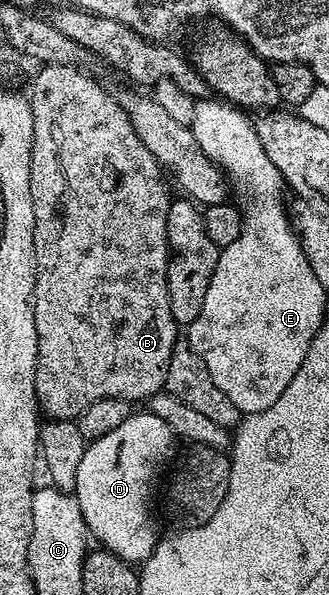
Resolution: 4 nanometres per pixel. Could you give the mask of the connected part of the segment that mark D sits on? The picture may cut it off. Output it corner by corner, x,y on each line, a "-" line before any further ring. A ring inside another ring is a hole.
137,410
131,418
127,418
127,422
111,430
111,434
88,441
83,462
79,462
75,495
79,510
83,510
90,537
94,541
97,539
104,551
113,552
134,566
140,565
152,554
159,539
157,524
153,521
153,495
157,492
157,483
165,472
165,466
173,456
173,443
173,431
167,422
163,422
163,418
155,418
155,414
148,410

